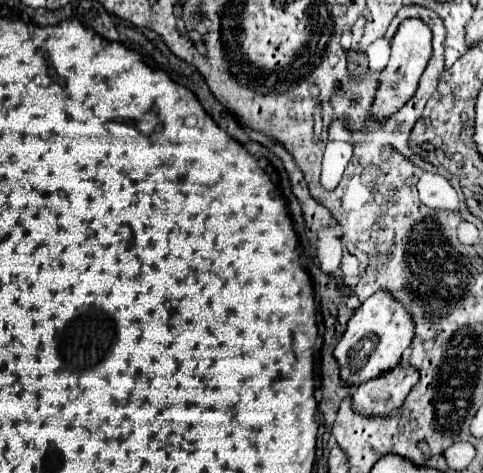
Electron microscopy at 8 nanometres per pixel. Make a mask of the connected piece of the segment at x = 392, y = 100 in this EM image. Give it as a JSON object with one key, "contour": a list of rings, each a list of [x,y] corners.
{"contour":[[[413,17],[413,19],[405,19],[399,25],[399,29],[393,37],[393,45],[391,45],[391,59],[379,77],[379,89],[377,89],[375,103],[373,103],[375,119],[381,121],[381,119],[393,115],[399,107],[403,107],[413,97],[419,77],[425,71],[429,57],[431,57],[431,41],[433,41],[433,33],[425,21]]]}

